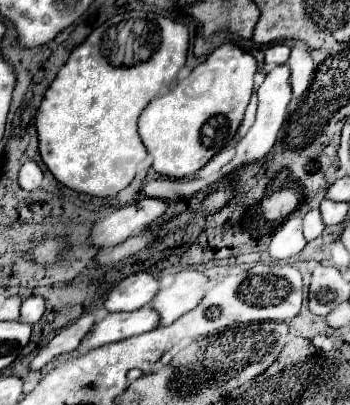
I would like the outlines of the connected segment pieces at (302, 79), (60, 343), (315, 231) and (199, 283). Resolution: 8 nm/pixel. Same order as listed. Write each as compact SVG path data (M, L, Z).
M299 42L291 48L291 56L289 56L289 68L291 68L291 88L293 88L293 96L299 98L307 86L309 80L313 76L313 58L309 56L309 48Z
M89 312L89 314L83 314L77 322L65 326L45 348L41 348L35 358L31 360L31 370L41 370L49 360L53 360L53 356L59 356L59 354L65 354L65 352L73 352L81 338L93 328L95 324L95 312Z
M309 210L305 216L303 216L303 234L307 240L313 240L317 236L321 236L325 224L321 222L321 214L319 210Z
M183 270L175 274L175 282L163 288L153 298L151 306L161 314L161 326L169 326L189 310L197 308L207 292L209 278L197 270Z

